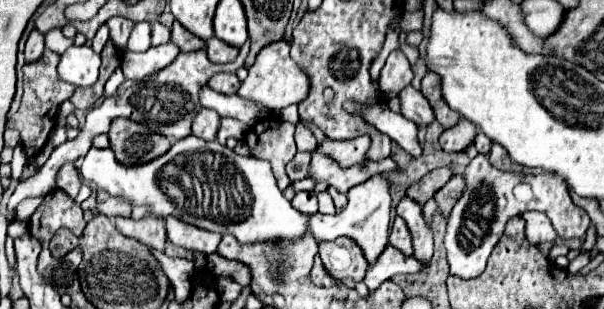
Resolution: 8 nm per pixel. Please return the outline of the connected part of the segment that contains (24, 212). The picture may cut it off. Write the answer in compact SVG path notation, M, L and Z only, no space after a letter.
M41 197L23 201L23 203L17 207L17 219L19 219L19 221L27 221L27 219L30 219L33 211L36 211L37 207L39 207L39 203L41 203Z

